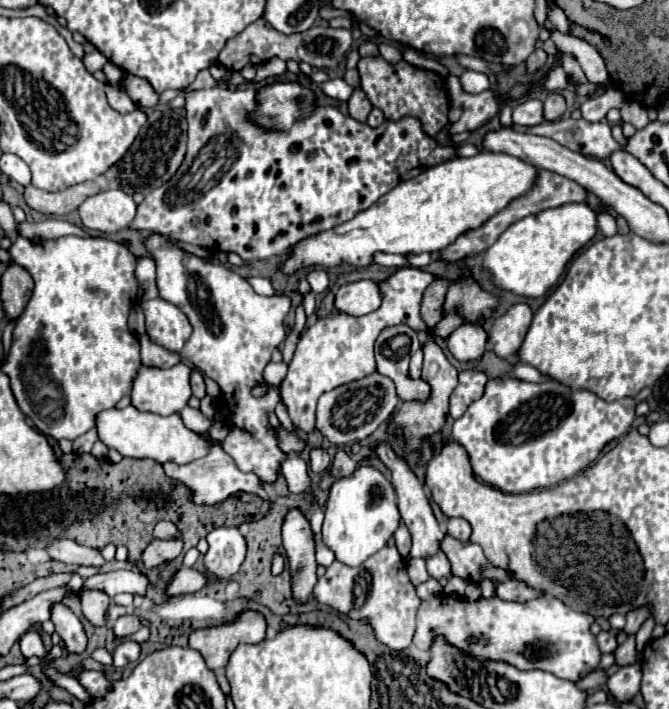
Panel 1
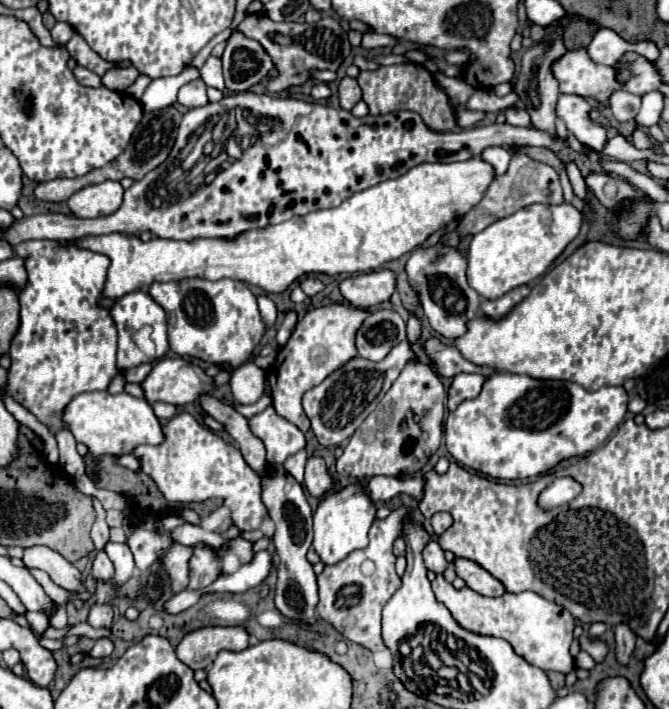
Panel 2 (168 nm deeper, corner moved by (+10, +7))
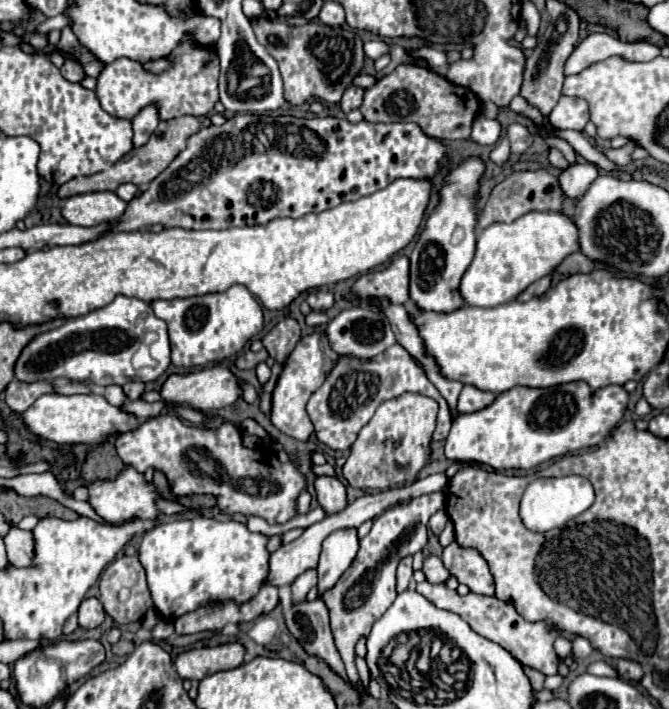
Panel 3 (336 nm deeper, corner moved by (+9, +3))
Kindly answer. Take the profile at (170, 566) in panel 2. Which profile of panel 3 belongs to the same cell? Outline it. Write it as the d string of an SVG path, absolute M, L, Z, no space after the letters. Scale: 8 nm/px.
M174 518L172 522L160 524L154 530L150 530L138 544L138 558L140 564L146 570L146 580L148 580L148 590L152 594L154 608L162 620L176 620L188 612L198 610L200 606L208 604L218 604L218 602L236 602L244 604L252 600L262 584L268 578L268 540L270 536L260 534L260 532L250 532L246 524L242 522L220 522L214 518Z

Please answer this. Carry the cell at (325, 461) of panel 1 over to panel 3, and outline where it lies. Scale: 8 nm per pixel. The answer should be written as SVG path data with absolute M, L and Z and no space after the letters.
M320 476L320 478L316 478L314 486L316 486L318 504L322 506L326 516L338 514L338 512L342 512L346 508L346 504L348 504L348 500L346 500L346 486L338 478Z

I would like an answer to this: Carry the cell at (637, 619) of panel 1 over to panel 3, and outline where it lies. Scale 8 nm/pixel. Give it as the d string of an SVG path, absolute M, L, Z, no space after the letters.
M618 660L616 670L622 676L622 680L626 680L626 682L640 682L642 676L644 676L642 666L634 660Z

